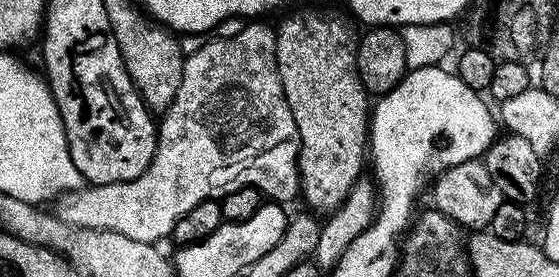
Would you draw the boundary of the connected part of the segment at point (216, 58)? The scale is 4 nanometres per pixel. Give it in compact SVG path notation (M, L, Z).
M264 23L245 24L248 25L245 29L240 29L229 37L216 37L205 45L196 45L185 56L178 95L162 115L158 125L156 153L144 174L129 181L85 187L67 194L63 198L64 224L76 229L105 229L126 235L126 239L160 243L163 237L167 238L171 234L174 223L178 223L186 211L198 207L198 203L203 201L225 197L230 191L238 191L238 187L254 187L273 202L289 203L295 197L297 200L300 193L299 176L240 177L263 153L272 153L296 137L294 115L290 111L290 103L286 103L282 79L278 75L276 31L271 24L260 24Z

